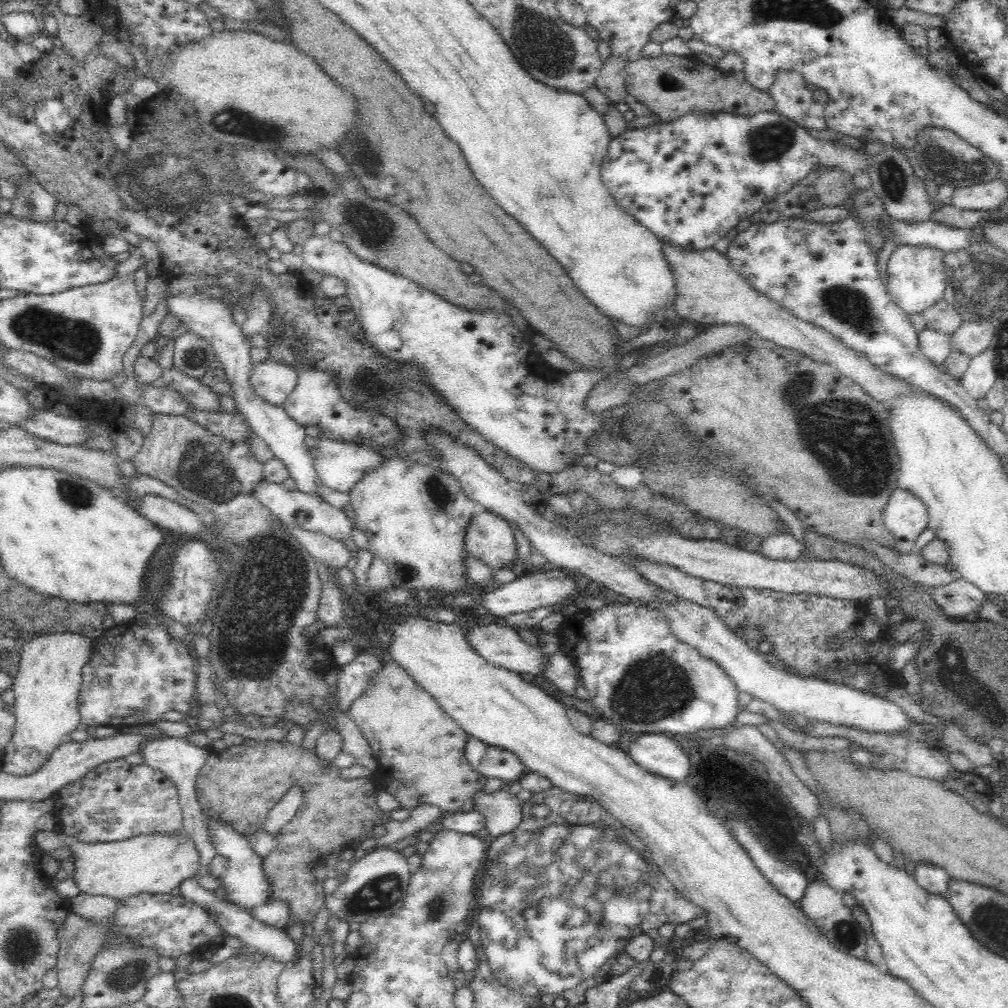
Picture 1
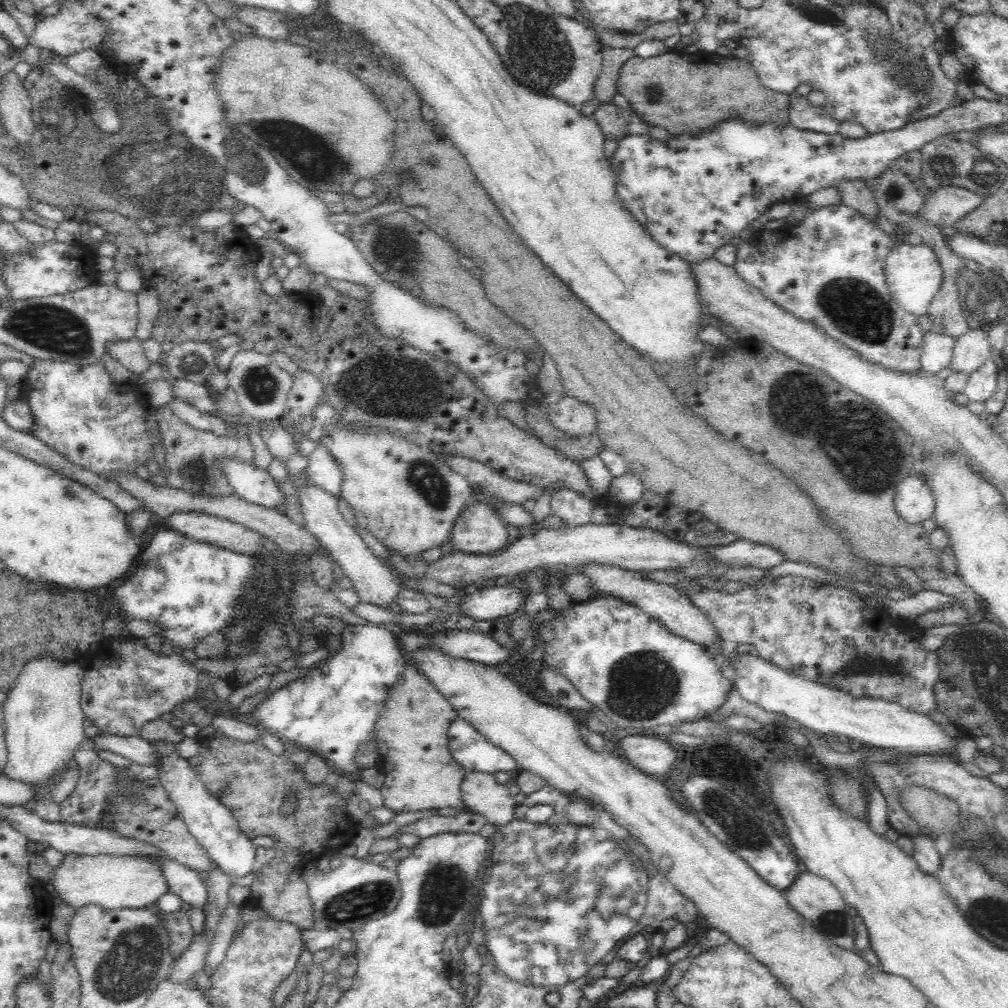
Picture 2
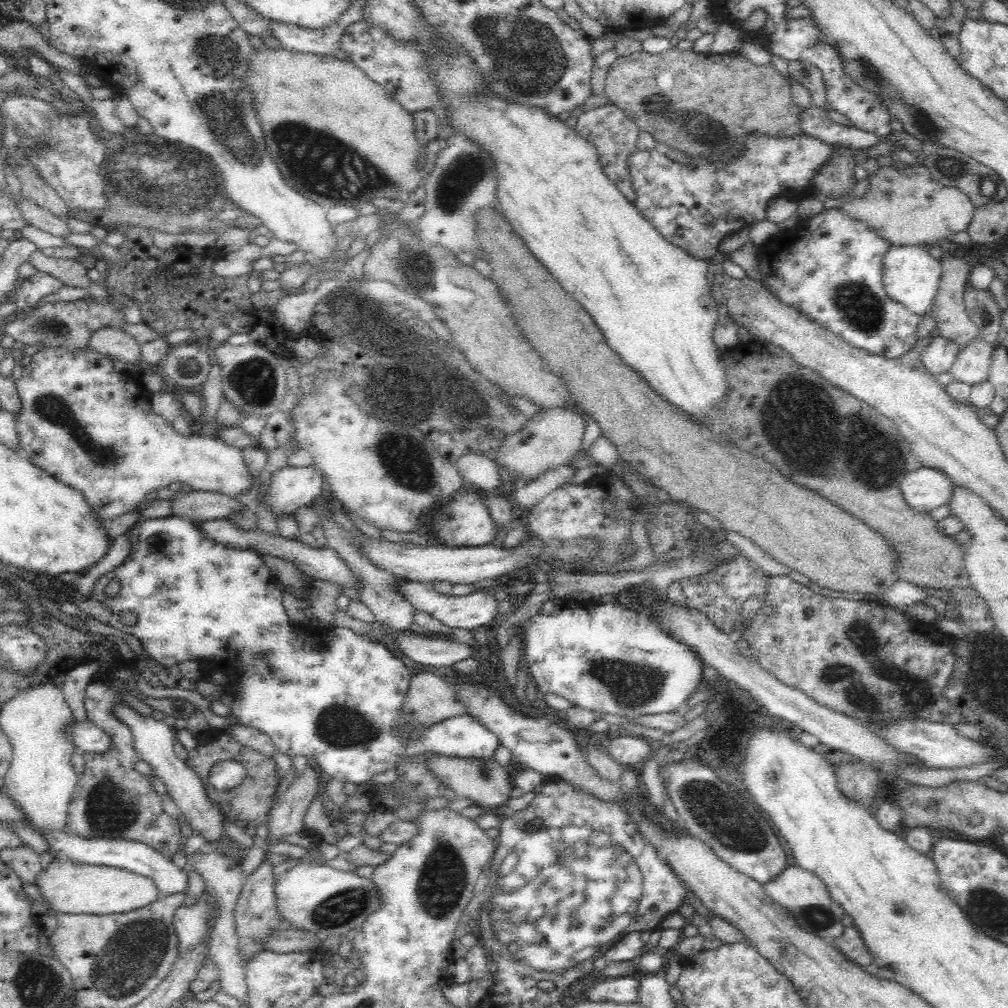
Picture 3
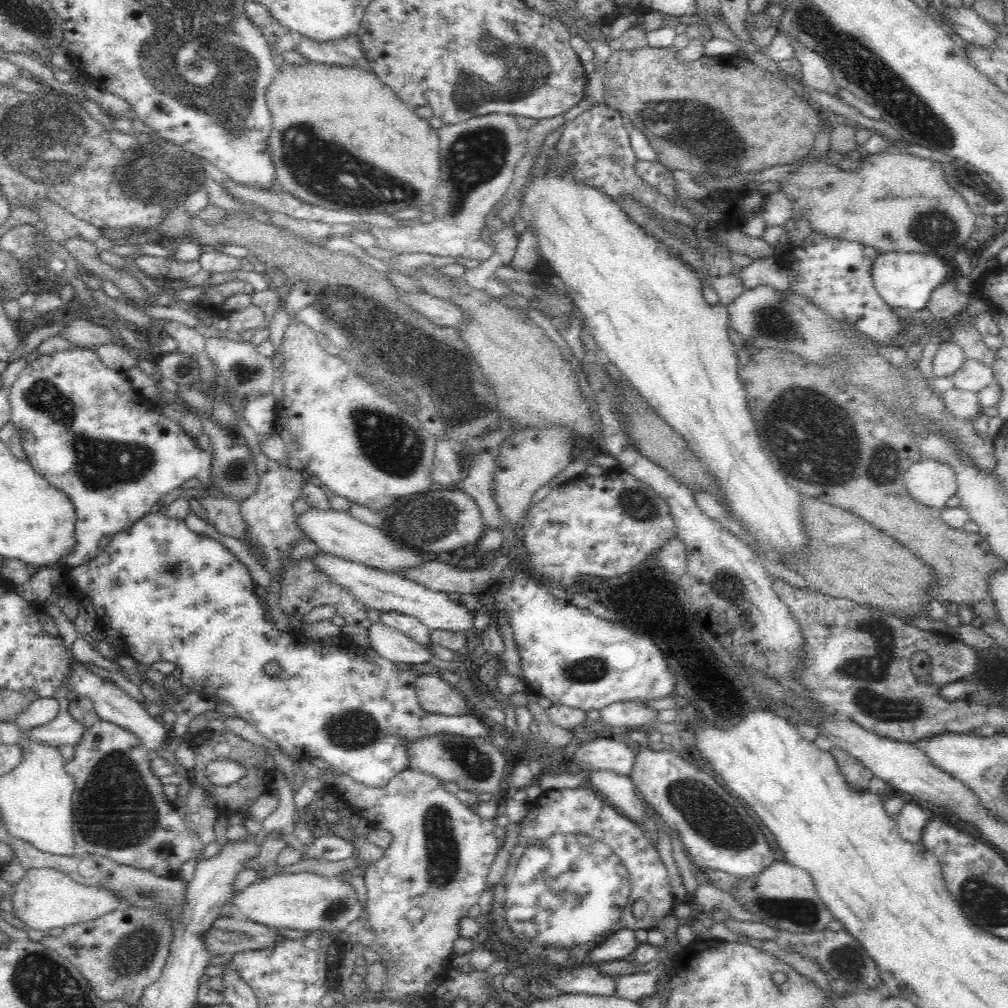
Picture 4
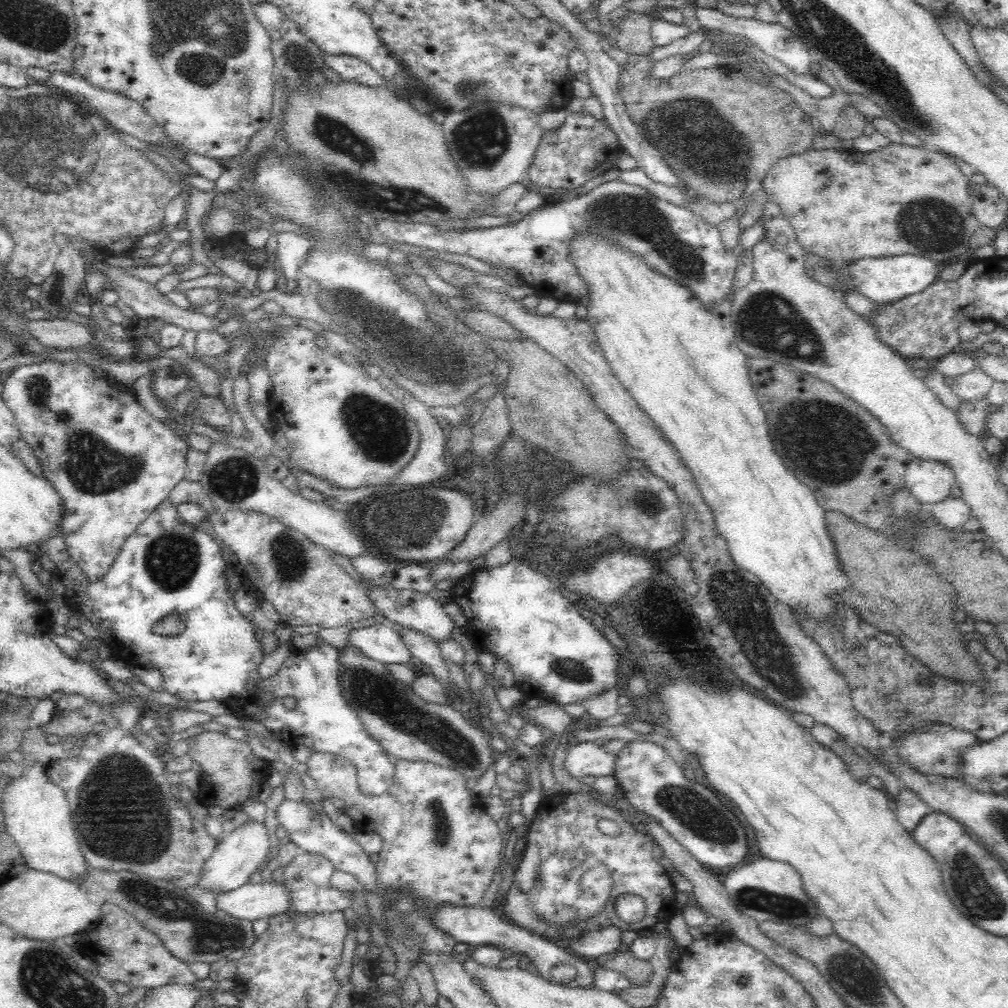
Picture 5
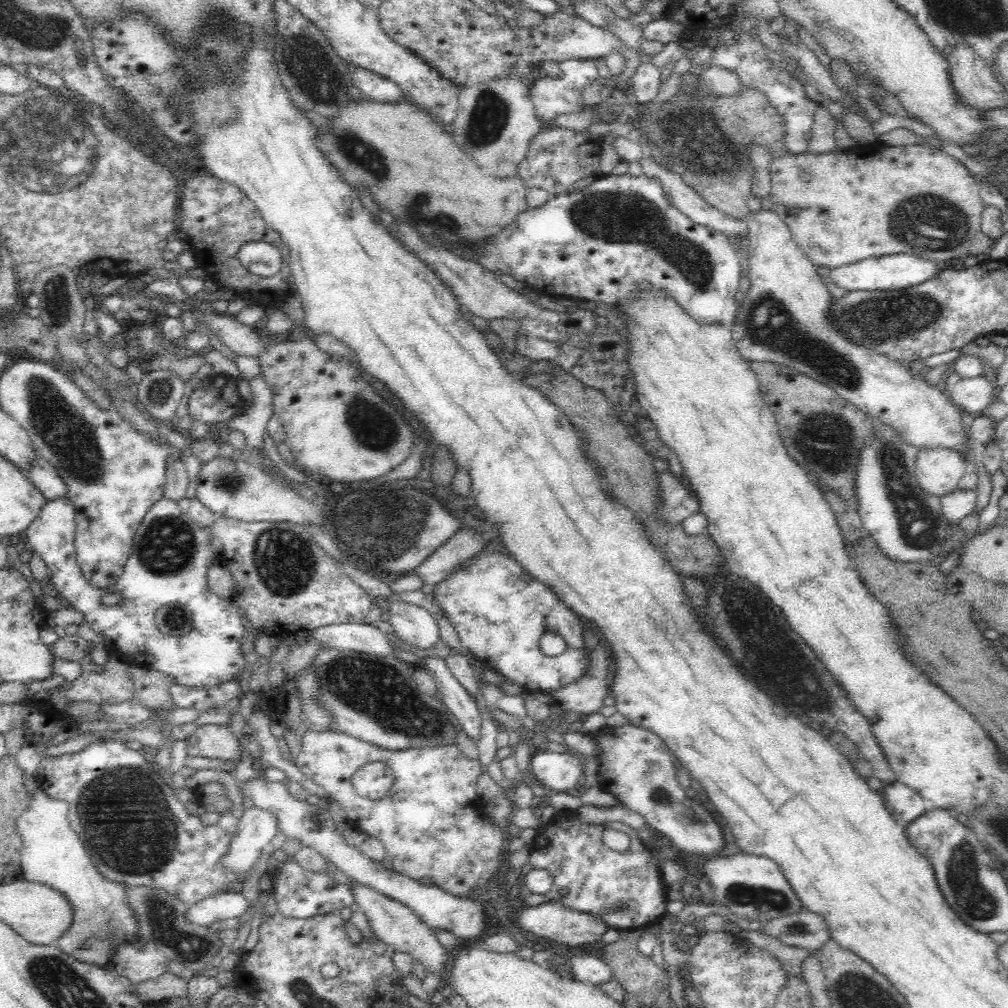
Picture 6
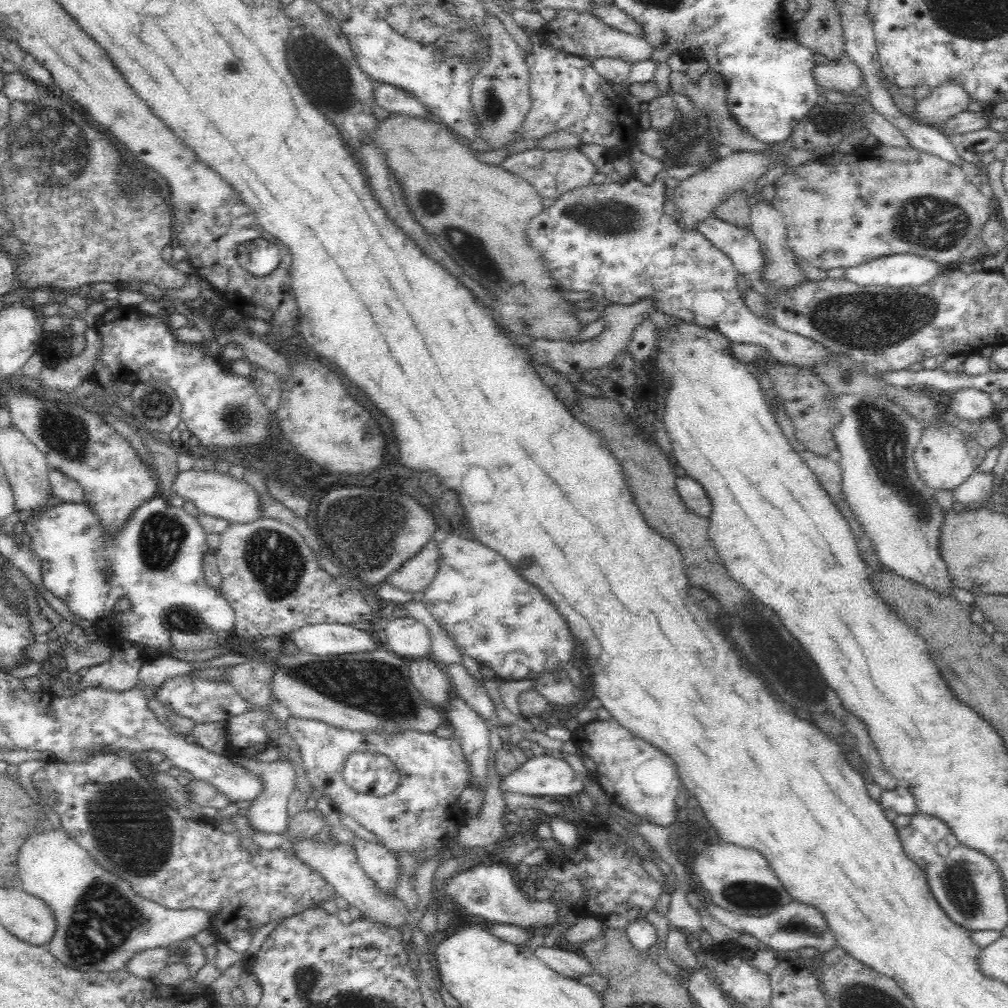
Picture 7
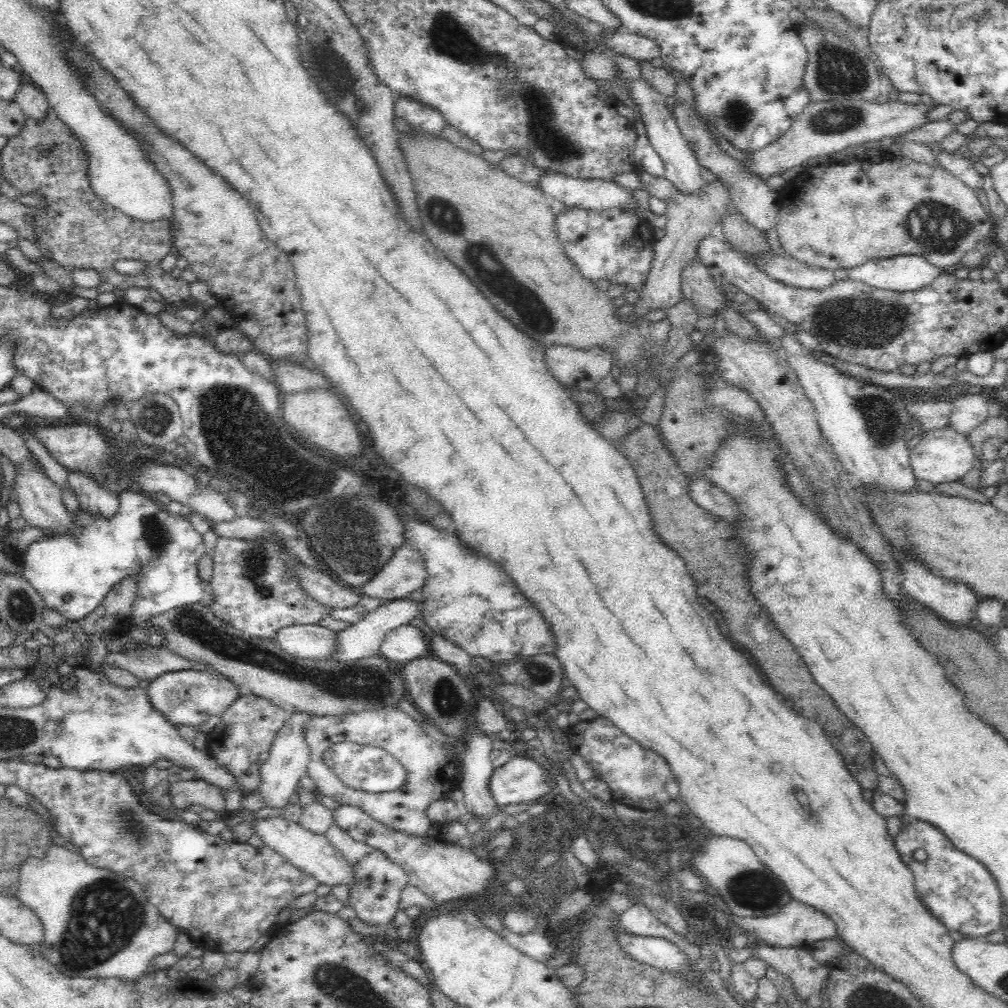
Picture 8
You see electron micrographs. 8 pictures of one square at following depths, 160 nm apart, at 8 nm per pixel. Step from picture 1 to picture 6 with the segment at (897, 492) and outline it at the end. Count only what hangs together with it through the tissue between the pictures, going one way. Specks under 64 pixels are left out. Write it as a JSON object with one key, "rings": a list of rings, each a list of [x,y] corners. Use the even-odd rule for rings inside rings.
{"rings":[[[932,446],[919,449],[915,464],[918,484],[934,496],[944,496],[959,485],[966,474],[967,461],[959,450]]]}

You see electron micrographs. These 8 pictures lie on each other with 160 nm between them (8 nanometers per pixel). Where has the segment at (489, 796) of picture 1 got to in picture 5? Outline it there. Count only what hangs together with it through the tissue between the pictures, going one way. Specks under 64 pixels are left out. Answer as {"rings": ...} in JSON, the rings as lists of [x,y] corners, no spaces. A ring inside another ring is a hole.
{"rings":[[[350,645],[339,650],[339,686],[346,703],[354,709],[356,717],[360,719],[362,727],[368,731],[373,740],[376,740],[390,758],[404,760],[427,760],[434,764],[441,764],[448,768],[457,768],[466,778],[481,777],[490,761],[497,752],[490,746],[491,735],[468,723],[450,704],[426,702],[412,689],[412,685],[404,685],[394,680],[388,666],[390,664],[372,660],[358,648]]]}

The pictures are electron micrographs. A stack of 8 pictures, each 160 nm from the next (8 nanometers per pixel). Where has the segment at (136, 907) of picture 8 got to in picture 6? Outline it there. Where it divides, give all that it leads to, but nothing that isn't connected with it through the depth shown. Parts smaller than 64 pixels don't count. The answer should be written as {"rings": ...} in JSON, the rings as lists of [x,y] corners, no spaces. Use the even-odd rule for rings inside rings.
{"rings":[[[40,788],[30,797],[29,807],[17,822],[23,842],[20,850],[22,879],[50,886],[68,899],[72,922],[55,945],[78,961],[109,968],[113,952],[139,936],[135,914],[126,904],[126,886],[108,881],[96,868],[82,840],[69,825],[66,801],[54,800]],[[226,891],[189,905],[184,917],[192,925],[208,926],[212,922],[223,925],[228,918],[241,917],[247,906],[248,901],[241,892]]]}

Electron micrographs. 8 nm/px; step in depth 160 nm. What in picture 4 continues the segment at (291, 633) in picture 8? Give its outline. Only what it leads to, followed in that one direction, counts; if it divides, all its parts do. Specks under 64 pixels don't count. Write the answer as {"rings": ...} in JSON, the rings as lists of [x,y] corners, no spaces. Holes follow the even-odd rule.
{"rings":[[[381,622],[373,623],[367,630],[369,647],[380,657],[408,665],[427,663],[434,658],[429,648],[423,648],[418,642]]]}

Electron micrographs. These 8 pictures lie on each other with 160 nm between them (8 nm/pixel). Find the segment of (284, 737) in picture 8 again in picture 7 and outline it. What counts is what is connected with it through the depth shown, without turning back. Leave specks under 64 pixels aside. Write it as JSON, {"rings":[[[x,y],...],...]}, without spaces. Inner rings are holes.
{"rings":[[[289,753],[284,758],[279,757],[273,762],[264,762],[258,759],[236,756],[230,759],[242,765],[244,768],[247,768],[250,772],[254,773],[254,775],[258,776],[258,778],[262,779],[262,783],[264,783],[262,792],[254,798],[252,806],[248,809],[247,818],[251,828],[260,830],[260,832],[284,833],[287,831],[287,798],[290,798],[290,795],[294,792],[297,778],[295,765],[293,760],[289,758]]]}

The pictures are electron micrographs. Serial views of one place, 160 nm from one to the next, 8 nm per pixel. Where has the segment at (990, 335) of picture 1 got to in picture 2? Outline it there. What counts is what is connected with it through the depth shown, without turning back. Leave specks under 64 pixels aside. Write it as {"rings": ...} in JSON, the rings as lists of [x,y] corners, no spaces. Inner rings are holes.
{"rings":[[[985,324],[981,329],[970,329],[955,338],[953,357],[949,368],[970,374],[991,358],[988,331],[994,324]]]}

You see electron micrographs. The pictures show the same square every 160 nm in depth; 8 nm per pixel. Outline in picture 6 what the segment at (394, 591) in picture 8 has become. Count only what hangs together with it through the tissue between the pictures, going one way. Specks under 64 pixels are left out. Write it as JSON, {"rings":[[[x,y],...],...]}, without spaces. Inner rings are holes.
{"rings":[[[461,529],[454,532],[444,544],[441,544],[428,558],[424,558],[408,574],[416,575],[422,584],[442,582],[458,564],[468,560],[491,545],[473,529]]]}

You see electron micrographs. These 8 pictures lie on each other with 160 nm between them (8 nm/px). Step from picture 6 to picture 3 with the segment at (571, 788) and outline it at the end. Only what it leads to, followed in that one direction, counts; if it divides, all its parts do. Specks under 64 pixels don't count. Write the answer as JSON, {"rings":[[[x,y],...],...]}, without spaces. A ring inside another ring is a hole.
{"rings":[[[620,736],[612,740],[608,747],[609,756],[612,757],[620,766],[641,765],[646,759],[652,757],[652,742],[632,738],[632,736]]]}

